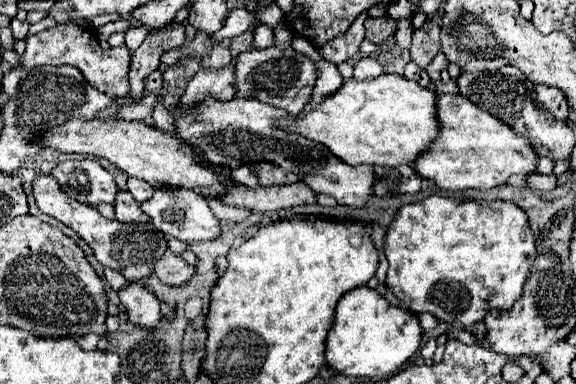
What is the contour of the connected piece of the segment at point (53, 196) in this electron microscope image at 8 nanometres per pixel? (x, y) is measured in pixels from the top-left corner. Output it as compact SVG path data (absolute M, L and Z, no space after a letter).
M50 174L34 180L34 198L40 212L50 214L52 218L70 226L78 236L86 240L86 244L94 250L94 256L102 266L120 272L130 282L148 278L154 272L154 262L168 250L166 236L162 232L156 232L156 228L152 228L152 222L120 224L118 220L108 220L90 204L74 202L72 196L68 196Z

